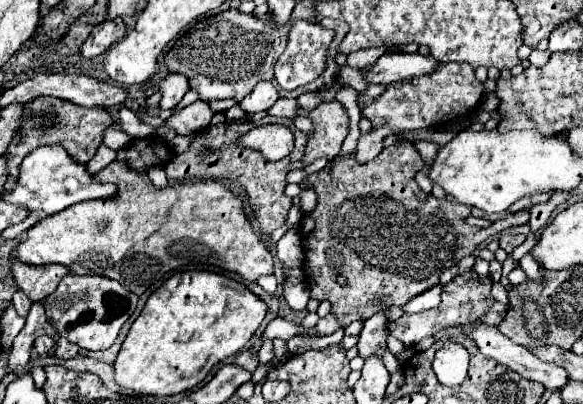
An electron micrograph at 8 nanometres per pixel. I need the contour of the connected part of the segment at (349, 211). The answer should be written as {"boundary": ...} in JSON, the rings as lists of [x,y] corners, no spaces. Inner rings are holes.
{"boundary":[[[402,141],[398,145],[386,147],[376,159],[368,163],[358,163],[356,157],[350,155],[348,159],[342,161],[334,159],[326,169],[308,177],[308,183],[316,187],[318,205],[314,211],[302,217],[302,225],[300,225],[306,283],[314,299],[332,303],[332,313],[336,315],[342,327],[348,327],[352,321],[358,319],[364,321],[370,315],[374,315],[370,307],[374,299],[386,299],[386,303],[394,303],[394,305],[408,303],[412,297],[434,287],[444,269],[450,269],[462,257],[472,255],[478,249],[478,245],[486,241],[490,235],[500,233],[512,225],[524,225],[530,219],[528,215],[512,215],[508,219],[498,221],[496,225],[490,225],[488,229],[476,229],[464,221],[470,215],[470,207],[458,201],[436,199],[432,195],[426,195],[418,187],[414,177],[422,169],[422,165],[424,163],[416,147],[410,141]],[[328,247],[334,247],[342,255],[342,265],[338,269],[332,269],[332,263],[326,257]],[[338,273],[346,277],[348,281],[346,287],[340,287],[336,283]]]}

